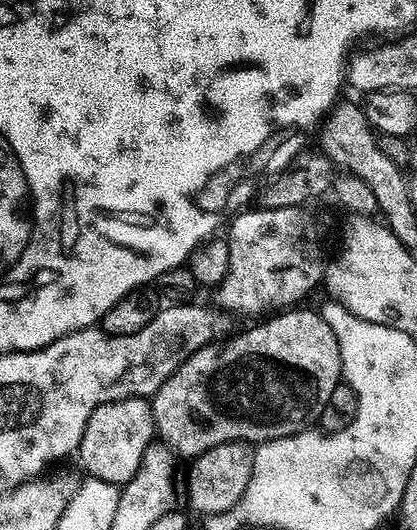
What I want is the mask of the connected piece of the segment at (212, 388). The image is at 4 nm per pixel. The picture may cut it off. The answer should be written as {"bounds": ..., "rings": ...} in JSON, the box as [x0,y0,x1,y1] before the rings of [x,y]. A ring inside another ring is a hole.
{"bounds":[154,307,343,459],"rings":[[[306,307],[275,312],[259,320],[262,321],[259,325],[236,334],[227,345],[211,343],[197,349],[154,392],[155,430],[179,456],[193,459],[225,441],[261,443],[280,439],[311,428],[321,418],[324,407],[328,407],[328,399],[332,399],[332,391],[336,391],[343,380],[340,347],[321,312],[302,308]]]}

